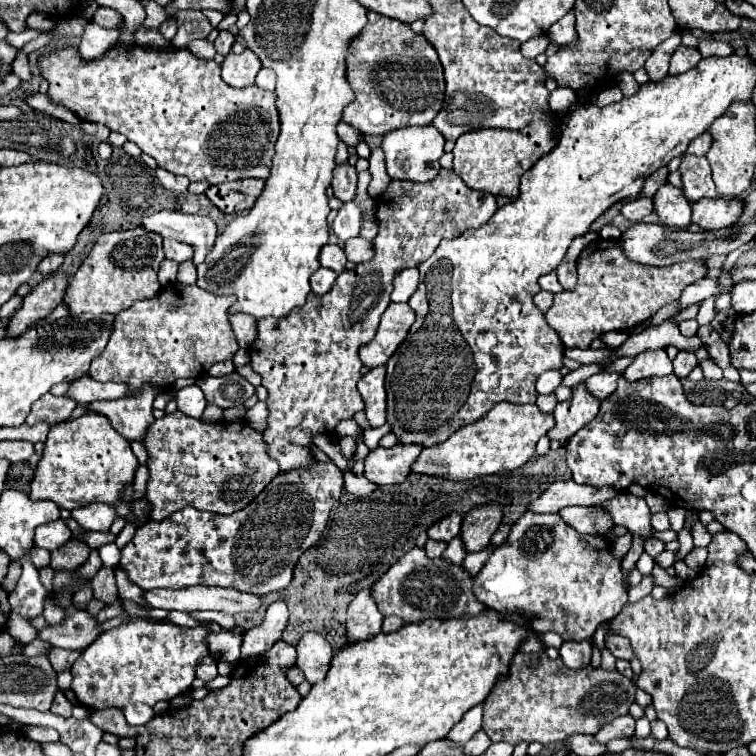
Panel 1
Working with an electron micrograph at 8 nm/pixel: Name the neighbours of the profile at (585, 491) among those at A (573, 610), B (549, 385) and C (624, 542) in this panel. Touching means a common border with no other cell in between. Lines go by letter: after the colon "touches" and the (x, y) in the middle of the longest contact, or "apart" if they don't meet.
A: touches (542, 512)
B: apart
C: apart

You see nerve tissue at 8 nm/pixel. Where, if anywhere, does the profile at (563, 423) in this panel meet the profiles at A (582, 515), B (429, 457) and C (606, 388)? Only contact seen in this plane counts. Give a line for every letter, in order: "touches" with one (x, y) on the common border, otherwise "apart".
A: apart
B: touches (553, 425)
C: touches (590, 392)

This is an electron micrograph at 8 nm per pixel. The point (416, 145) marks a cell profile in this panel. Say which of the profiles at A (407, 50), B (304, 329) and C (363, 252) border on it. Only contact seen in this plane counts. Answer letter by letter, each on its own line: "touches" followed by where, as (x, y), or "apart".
A: touches (406, 126)
B: touches (418, 182)
C: apart

